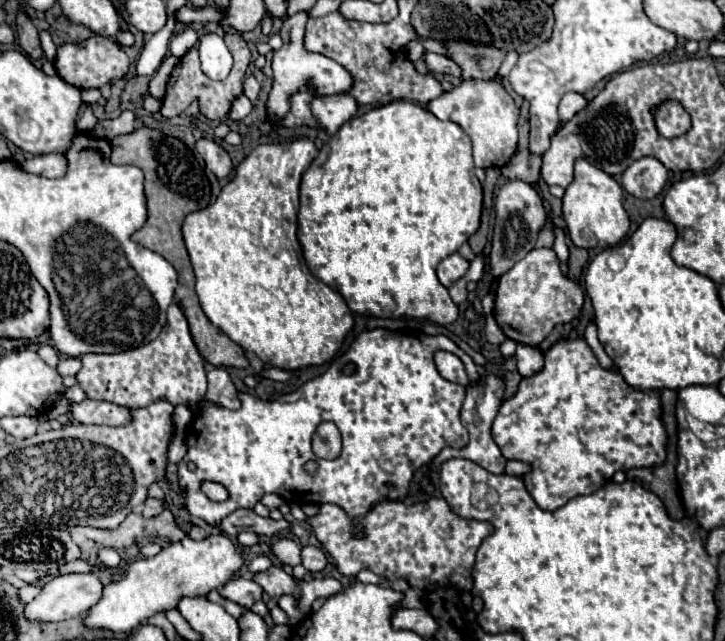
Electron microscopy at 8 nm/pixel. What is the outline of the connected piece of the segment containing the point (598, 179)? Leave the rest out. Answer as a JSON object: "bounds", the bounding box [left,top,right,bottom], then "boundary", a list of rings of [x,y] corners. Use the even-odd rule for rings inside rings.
{"bounds":[562,161,630,247],"boundary":[[[586,161],[576,163],[574,181],[566,187],[566,193],[562,197],[562,217],[576,247],[614,247],[626,237],[630,229],[630,219],[622,207],[622,187],[614,181],[614,177],[606,175]]]}

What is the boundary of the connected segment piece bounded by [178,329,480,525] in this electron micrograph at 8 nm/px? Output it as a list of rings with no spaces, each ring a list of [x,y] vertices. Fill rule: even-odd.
[[[374,329],[362,331],[354,343],[336,361],[330,363],[328,371],[308,383],[304,383],[294,393],[282,395],[278,401],[262,401],[248,393],[240,393],[242,407],[238,411],[222,409],[214,403],[206,405],[192,421],[188,443],[188,461],[196,465],[194,473],[188,473],[186,457],[178,463],[178,485],[186,493],[186,509],[190,515],[204,519],[208,525],[216,525],[226,515],[236,509],[252,509],[262,495],[276,493],[284,501],[292,503],[334,503],[350,511],[350,515],[364,515],[380,499],[400,499],[408,493],[410,479],[424,463],[430,463],[444,447],[464,447],[468,443],[468,431],[460,423],[462,395],[466,387],[450,383],[444,379],[436,365],[434,353],[448,351],[462,359],[470,381],[478,379],[478,367],[474,361],[456,347],[444,335],[402,335],[396,331]],[[346,363],[356,365],[354,375],[344,375],[342,367]],[[322,421],[332,421],[342,433],[342,453],[332,461],[316,459],[310,447],[312,433]],[[306,461],[318,461],[318,473],[310,475],[304,465]],[[202,483],[222,483],[228,491],[228,499],[216,503],[202,493]]]

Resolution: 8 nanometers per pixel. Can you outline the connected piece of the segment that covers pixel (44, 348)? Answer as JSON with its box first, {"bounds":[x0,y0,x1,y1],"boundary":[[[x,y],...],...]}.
{"bounds":[38,345,60,367],"boundary":[[[40,345],[40,347],[38,347],[38,355],[40,355],[40,357],[42,357],[42,361],[44,361],[44,363],[48,363],[50,367],[56,367],[56,365],[58,365],[58,361],[60,361],[58,351],[56,351],[54,347],[50,347],[50,345]]]}

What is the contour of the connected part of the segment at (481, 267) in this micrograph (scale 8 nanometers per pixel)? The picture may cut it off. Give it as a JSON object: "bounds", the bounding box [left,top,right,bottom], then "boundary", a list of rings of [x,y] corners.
{"bounds":[464,254,485,283],"boundary":[[[482,254],[478,255],[473,261],[470,262],[469,269],[464,275],[464,279],[469,283],[471,281],[478,282],[485,273],[485,260]]]}

